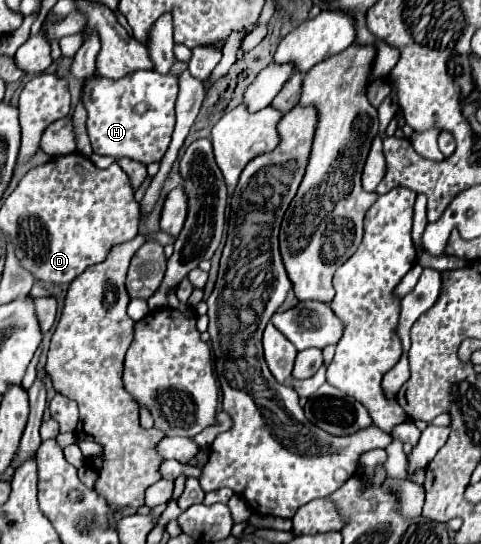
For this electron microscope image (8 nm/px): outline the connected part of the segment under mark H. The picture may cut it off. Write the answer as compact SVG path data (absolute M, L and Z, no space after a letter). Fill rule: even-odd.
M179 61L173 65L169 75L141 71L117 81L109 81L105 77L91 79L83 89L83 105L89 113L87 133L93 153L109 155L113 159L129 157L143 165L161 161L175 125L173 105L177 99L177 75L185 69L187 65Z

